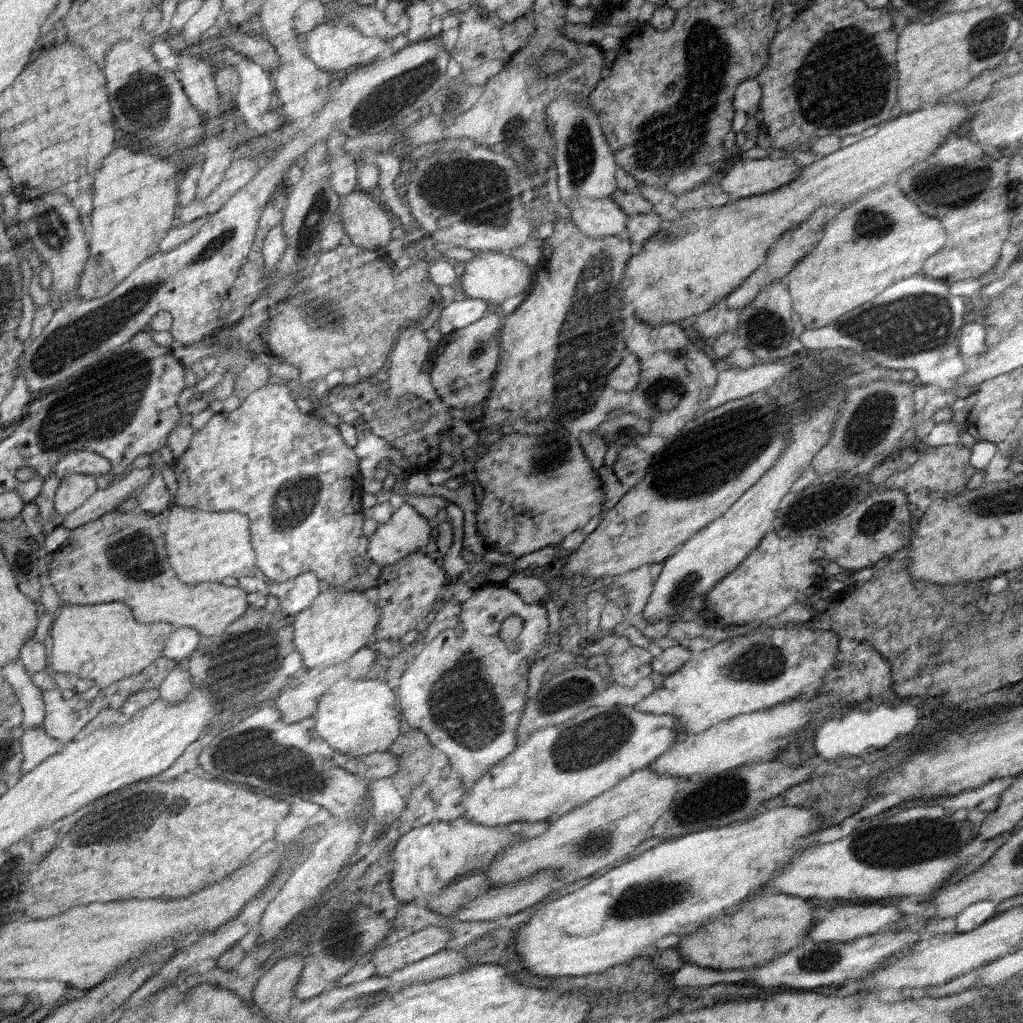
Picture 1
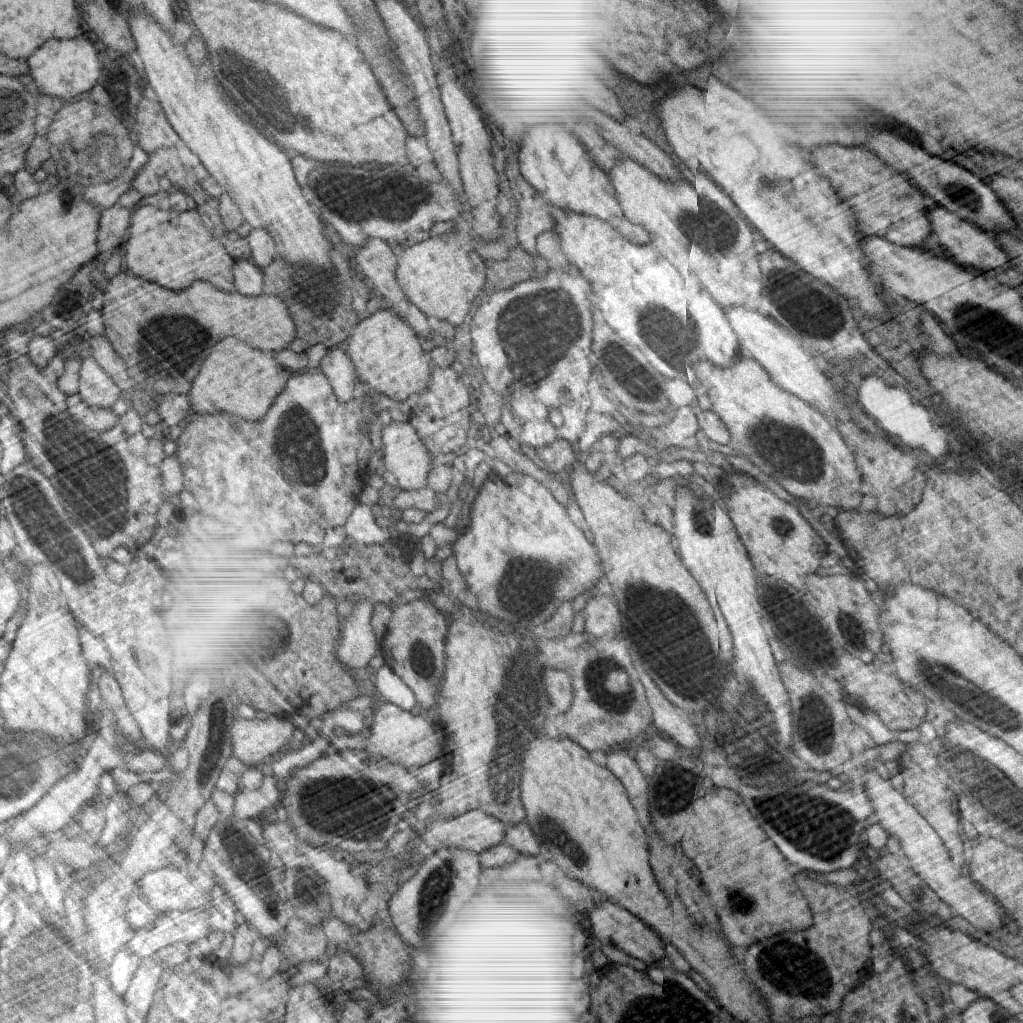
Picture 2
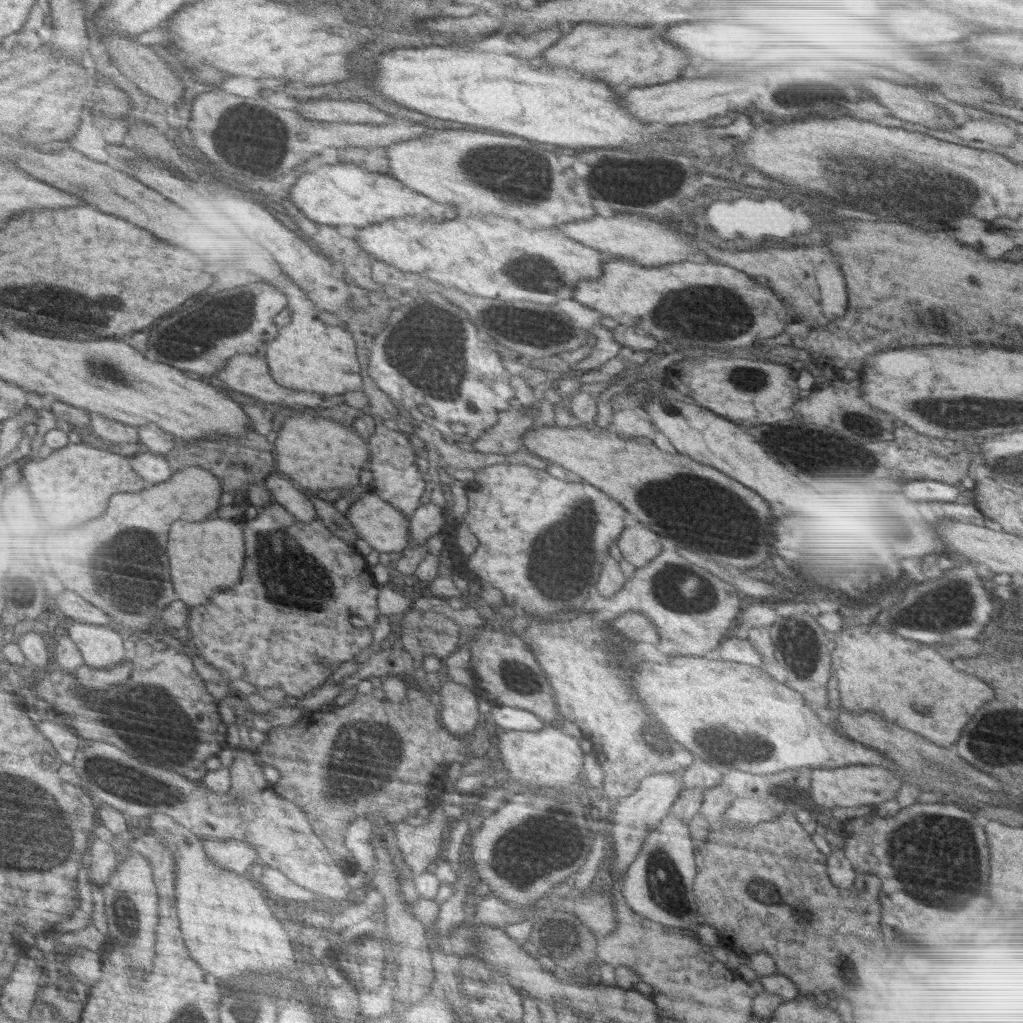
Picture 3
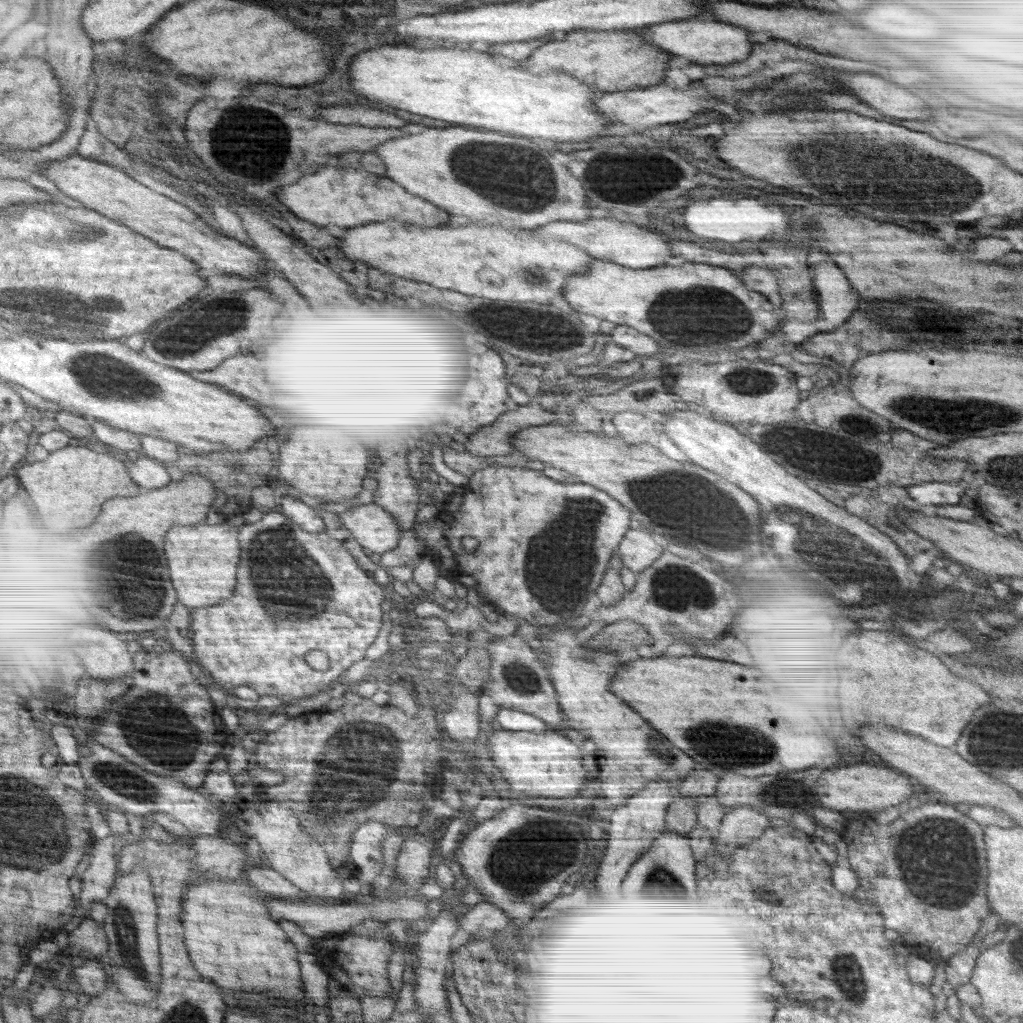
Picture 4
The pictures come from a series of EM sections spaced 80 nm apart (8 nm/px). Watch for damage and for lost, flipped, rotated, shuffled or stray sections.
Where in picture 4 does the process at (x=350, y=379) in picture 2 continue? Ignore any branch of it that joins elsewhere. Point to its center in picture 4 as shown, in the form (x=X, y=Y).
(x=310, y=520)

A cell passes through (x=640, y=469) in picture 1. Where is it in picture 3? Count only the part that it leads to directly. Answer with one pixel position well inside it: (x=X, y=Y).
(x=638, y=544)

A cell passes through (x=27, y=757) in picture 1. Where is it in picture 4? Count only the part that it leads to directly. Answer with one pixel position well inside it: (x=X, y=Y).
(x=5, y=406)

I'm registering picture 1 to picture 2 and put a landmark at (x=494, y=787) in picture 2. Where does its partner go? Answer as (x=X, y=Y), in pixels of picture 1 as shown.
(x=593, y=258)

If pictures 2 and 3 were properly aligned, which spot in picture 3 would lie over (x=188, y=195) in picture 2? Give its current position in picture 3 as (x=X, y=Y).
(x=61, y=428)

